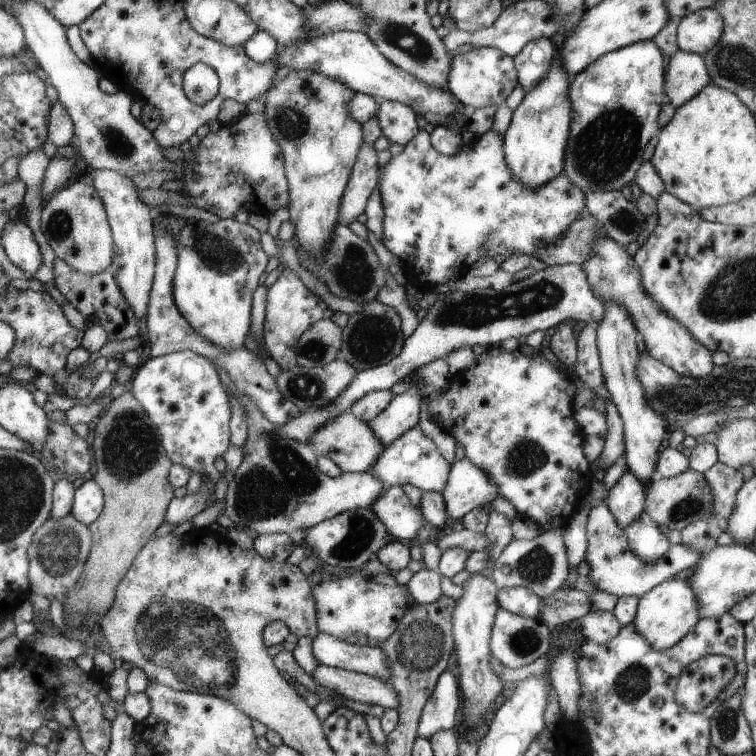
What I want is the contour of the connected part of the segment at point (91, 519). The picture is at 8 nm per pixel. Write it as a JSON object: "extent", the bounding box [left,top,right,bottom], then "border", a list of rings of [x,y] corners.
{"extent":[73,478,105,526],"border":[[[95,478],[86,481],[77,490],[73,513],[80,518],[80,522],[92,526],[104,513],[105,507],[105,491]]]}

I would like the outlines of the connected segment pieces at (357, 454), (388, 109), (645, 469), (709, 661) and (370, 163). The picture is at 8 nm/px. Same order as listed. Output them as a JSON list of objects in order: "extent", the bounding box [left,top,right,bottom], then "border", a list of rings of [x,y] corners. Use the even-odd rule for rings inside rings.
[{"extent":[310,411,387,473],"border":[[[349,411],[328,420],[318,434],[312,436],[310,445],[315,447],[316,456],[330,458],[343,472],[360,473],[370,470],[383,456],[387,444],[375,434],[370,424],[356,418]]]},{"extent":[377,100,420,146],"border":[[[385,100],[380,105],[377,115],[382,135],[391,145],[406,146],[420,132],[416,115],[415,111],[406,104]]]},{"extent":[597,300,664,482],"border":[[[604,300],[604,318],[597,325],[597,346],[599,349],[600,365],[604,372],[604,385],[608,389],[612,402],[616,405],[624,421],[624,442],[627,471],[631,471],[642,482],[648,482],[654,474],[654,466],[658,465],[658,448],[664,439],[664,418],[651,407],[648,402],[646,388],[636,375],[640,355],[636,335],[639,332],[631,312],[620,302]]]},{"extent":[676,655,736,712],"border":[[[724,655],[698,658],[683,670],[676,699],[691,712],[700,712],[719,698],[735,675],[736,666],[731,658]]]},{"extent":[339,142,380,226],"border":[[[366,142],[360,146],[354,173],[343,196],[339,221],[345,225],[349,226],[352,220],[363,218],[368,198],[380,182],[377,153],[375,147]]]}]

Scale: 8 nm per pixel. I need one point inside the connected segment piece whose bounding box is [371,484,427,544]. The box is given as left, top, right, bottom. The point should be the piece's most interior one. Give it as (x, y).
(403, 519)

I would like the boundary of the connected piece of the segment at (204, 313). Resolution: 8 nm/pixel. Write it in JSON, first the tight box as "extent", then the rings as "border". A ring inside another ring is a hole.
{"extent":[173,219,268,350],"border":[[[186,219],[187,225],[178,232],[177,268],[173,298],[178,311],[206,340],[222,350],[238,350],[245,346],[250,330],[252,294],[259,289],[268,256],[260,246],[260,232],[248,223],[220,219],[211,224],[206,220]]]}

